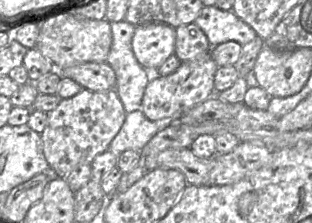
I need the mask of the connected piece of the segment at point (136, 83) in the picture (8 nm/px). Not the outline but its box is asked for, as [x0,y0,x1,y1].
[106,21,153,113]

